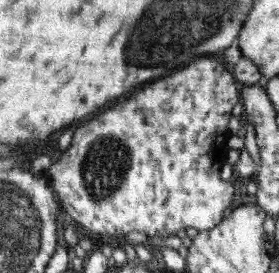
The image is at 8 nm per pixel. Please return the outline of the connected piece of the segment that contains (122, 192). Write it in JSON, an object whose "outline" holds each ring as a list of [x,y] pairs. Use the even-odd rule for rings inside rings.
{"outline":[[[220,55],[216,58],[202,58],[202,60],[196,60],[187,66],[188,68],[183,68],[174,76],[168,76],[168,78],[148,84],[146,88],[130,94],[128,98],[124,98],[124,100],[116,102],[114,106],[106,108],[104,112],[96,114],[90,122],[84,122],[82,126],[78,126],[74,130],[72,146],[64,154],[61,153],[59,159],[46,170],[45,176],[58,194],[62,210],[85,229],[98,232],[98,234],[128,234],[129,236],[130,232],[134,233],[136,230],[140,237],[146,241],[154,236],[160,237],[160,239],[174,237],[178,231],[188,228],[195,228],[199,232],[212,230],[225,218],[224,213],[234,200],[234,188],[230,181],[222,180],[220,169],[227,163],[229,148],[226,146],[226,141],[230,136],[228,120],[232,116],[234,106],[241,100],[240,85],[233,77],[231,66],[228,66]]]}

